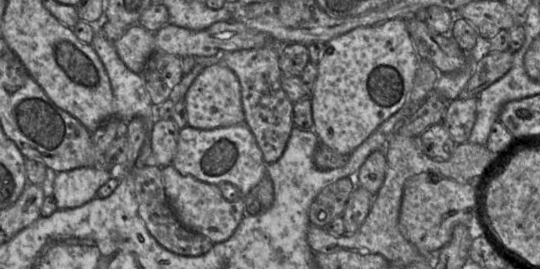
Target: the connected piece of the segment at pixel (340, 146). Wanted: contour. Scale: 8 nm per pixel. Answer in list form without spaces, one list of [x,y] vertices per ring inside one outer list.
[[[402,18],[373,26],[361,26],[327,41],[325,53],[317,63],[318,75],[310,93],[312,130],[319,137],[320,143],[339,154],[350,155],[382,122],[406,103],[419,60],[407,30],[406,20]]]

